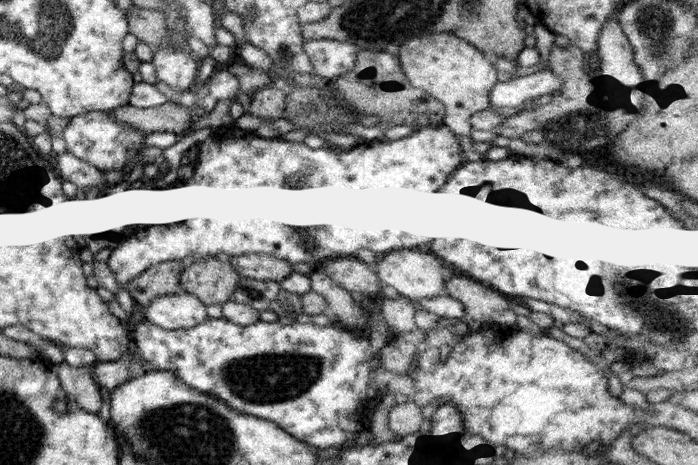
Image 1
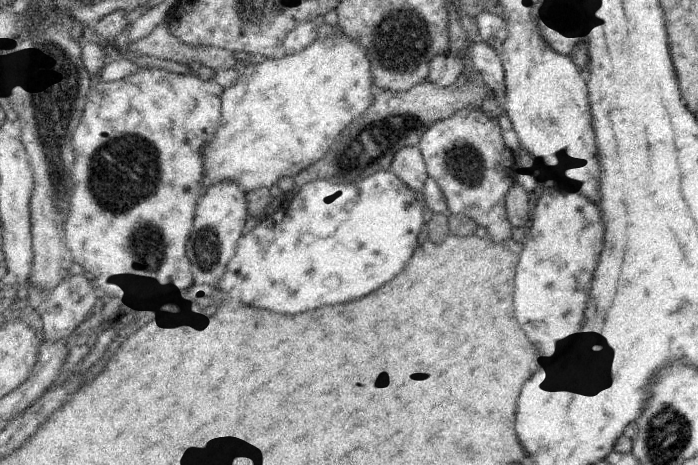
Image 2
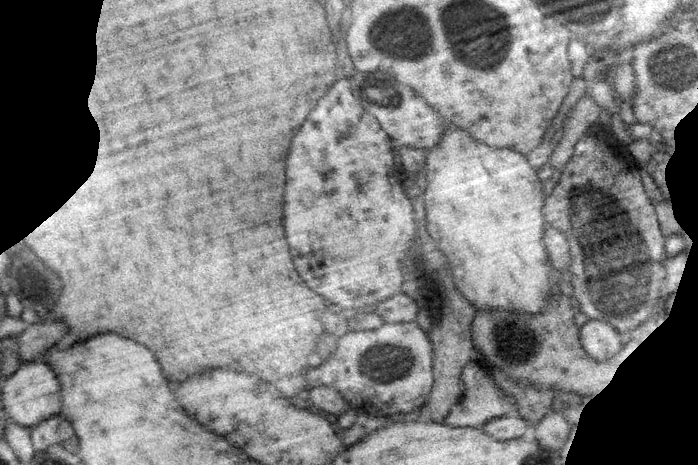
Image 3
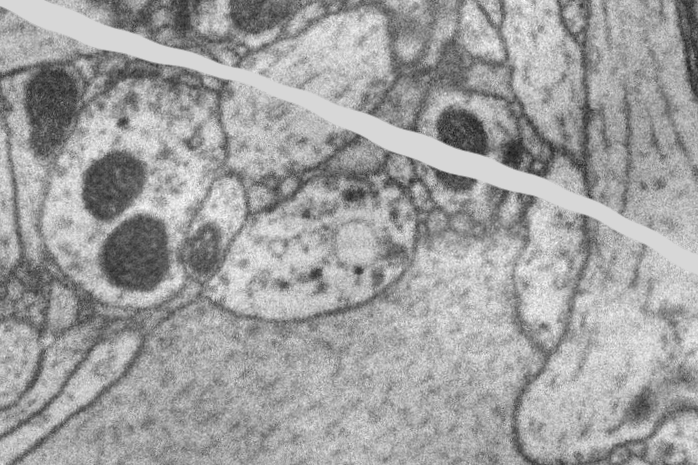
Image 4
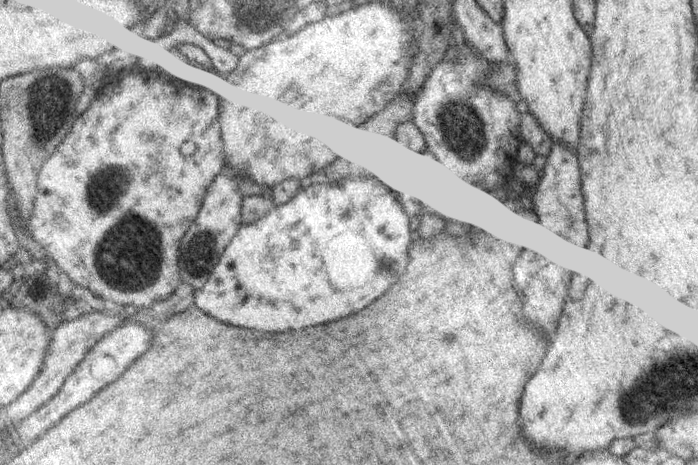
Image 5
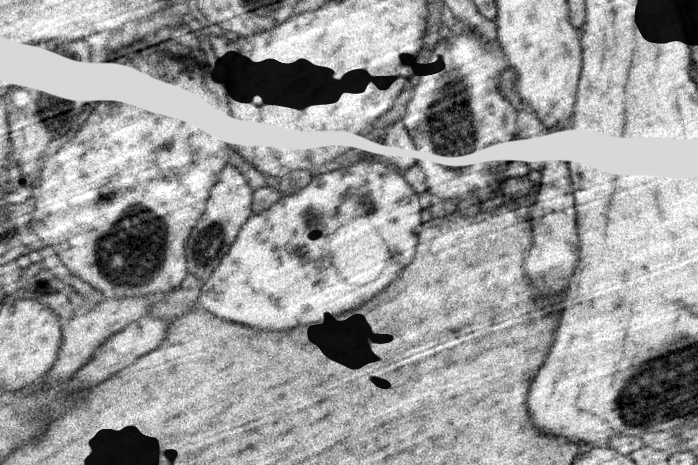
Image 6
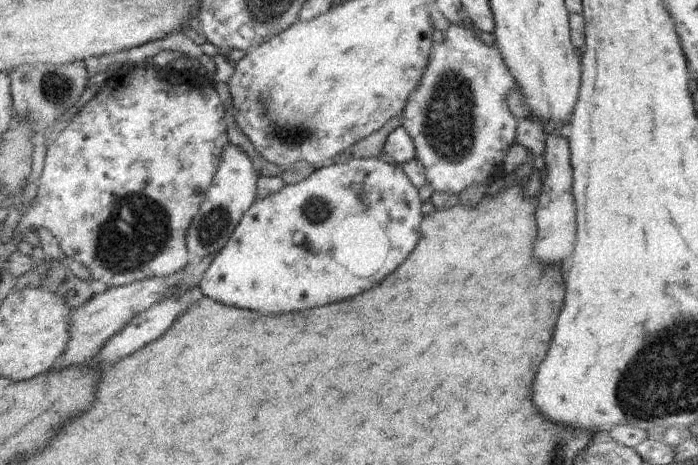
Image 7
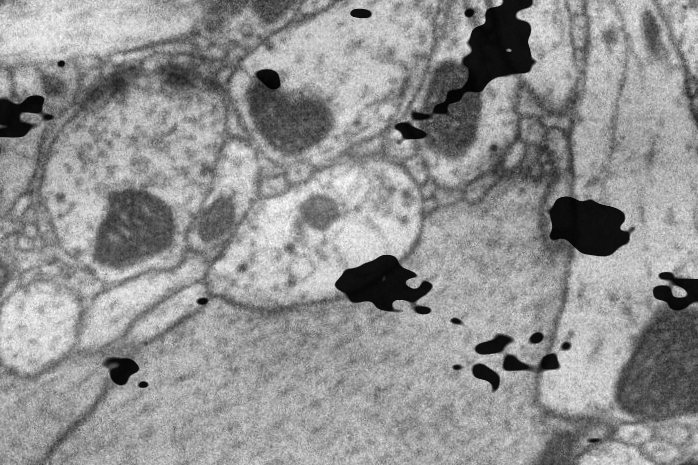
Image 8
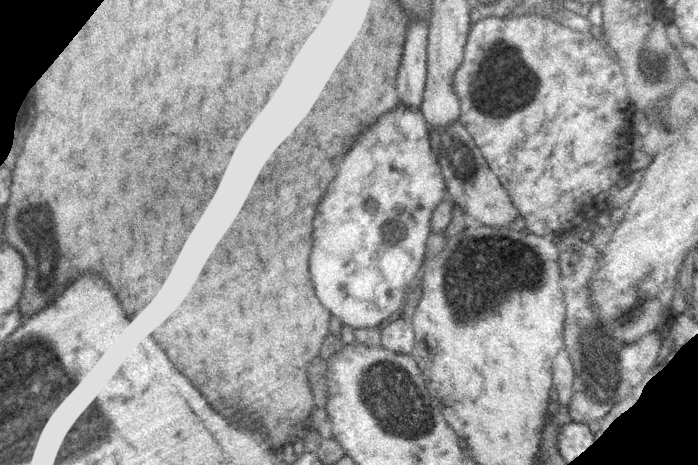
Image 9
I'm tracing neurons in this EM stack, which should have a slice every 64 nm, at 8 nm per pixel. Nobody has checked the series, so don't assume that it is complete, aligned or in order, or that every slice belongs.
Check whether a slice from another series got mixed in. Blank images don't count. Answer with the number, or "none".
1

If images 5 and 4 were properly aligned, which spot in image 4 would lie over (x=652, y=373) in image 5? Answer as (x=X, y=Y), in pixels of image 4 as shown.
(x=652, y=376)

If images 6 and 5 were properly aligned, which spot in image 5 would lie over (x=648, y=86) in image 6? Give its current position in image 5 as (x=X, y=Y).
(x=655, y=88)

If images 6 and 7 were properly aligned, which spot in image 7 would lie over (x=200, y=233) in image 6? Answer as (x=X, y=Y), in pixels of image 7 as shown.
(x=202, y=220)

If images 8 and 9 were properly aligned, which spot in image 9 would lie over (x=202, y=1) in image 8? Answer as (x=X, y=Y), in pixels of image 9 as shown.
(x=635, y=280)

